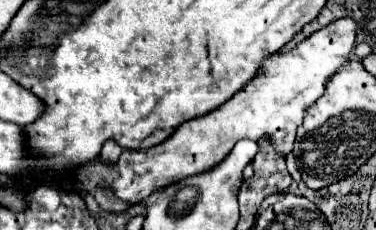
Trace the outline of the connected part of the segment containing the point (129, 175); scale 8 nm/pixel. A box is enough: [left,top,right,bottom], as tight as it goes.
[74,18,356,204]

